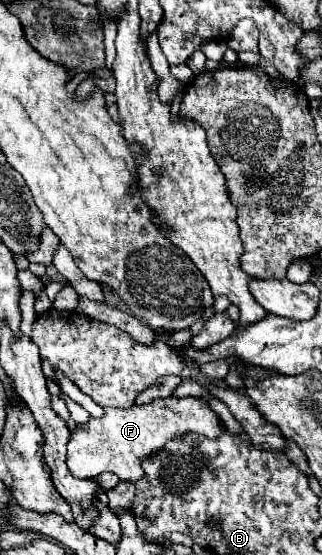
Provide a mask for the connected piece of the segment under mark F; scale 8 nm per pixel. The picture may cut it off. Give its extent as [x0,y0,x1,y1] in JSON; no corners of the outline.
[67,398,223,480]

